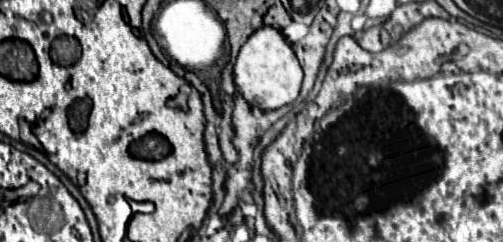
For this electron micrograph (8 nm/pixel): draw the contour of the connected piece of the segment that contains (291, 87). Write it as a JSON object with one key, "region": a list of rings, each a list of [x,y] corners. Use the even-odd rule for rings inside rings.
{"region":[[[262,27],[254,31],[242,45],[234,63],[234,81],[238,91],[246,97],[246,101],[250,101],[250,105],[262,109],[278,109],[294,103],[298,99],[302,79],[304,71],[292,45],[286,41],[282,31],[274,27]]]}

